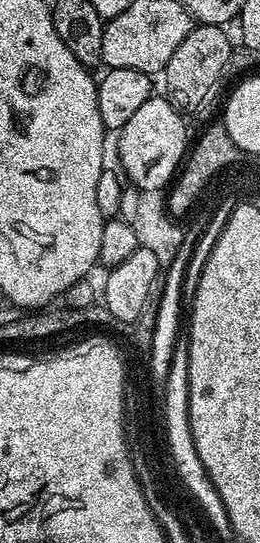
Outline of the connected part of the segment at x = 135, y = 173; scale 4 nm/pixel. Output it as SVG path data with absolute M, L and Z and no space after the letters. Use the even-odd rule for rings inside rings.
M151 97L148 101L144 101L144 105L140 105L140 109L136 109L136 113L128 121L128 125L124 125L121 131L117 132L118 139L118 159L122 162L121 170L126 170L125 178L138 191L146 190L163 190L177 176L187 154L188 139L186 143L186 123L187 120L175 109L170 100L165 97Z

